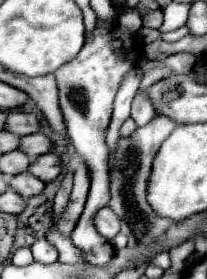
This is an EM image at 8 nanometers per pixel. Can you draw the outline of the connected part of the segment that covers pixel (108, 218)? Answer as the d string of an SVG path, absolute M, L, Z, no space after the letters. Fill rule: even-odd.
M102 207L98 213L96 213L96 219L94 219L94 225L98 229L98 233L104 237L104 239L114 239L118 233L120 233L120 219L114 215L114 211L110 211L110 207Z

